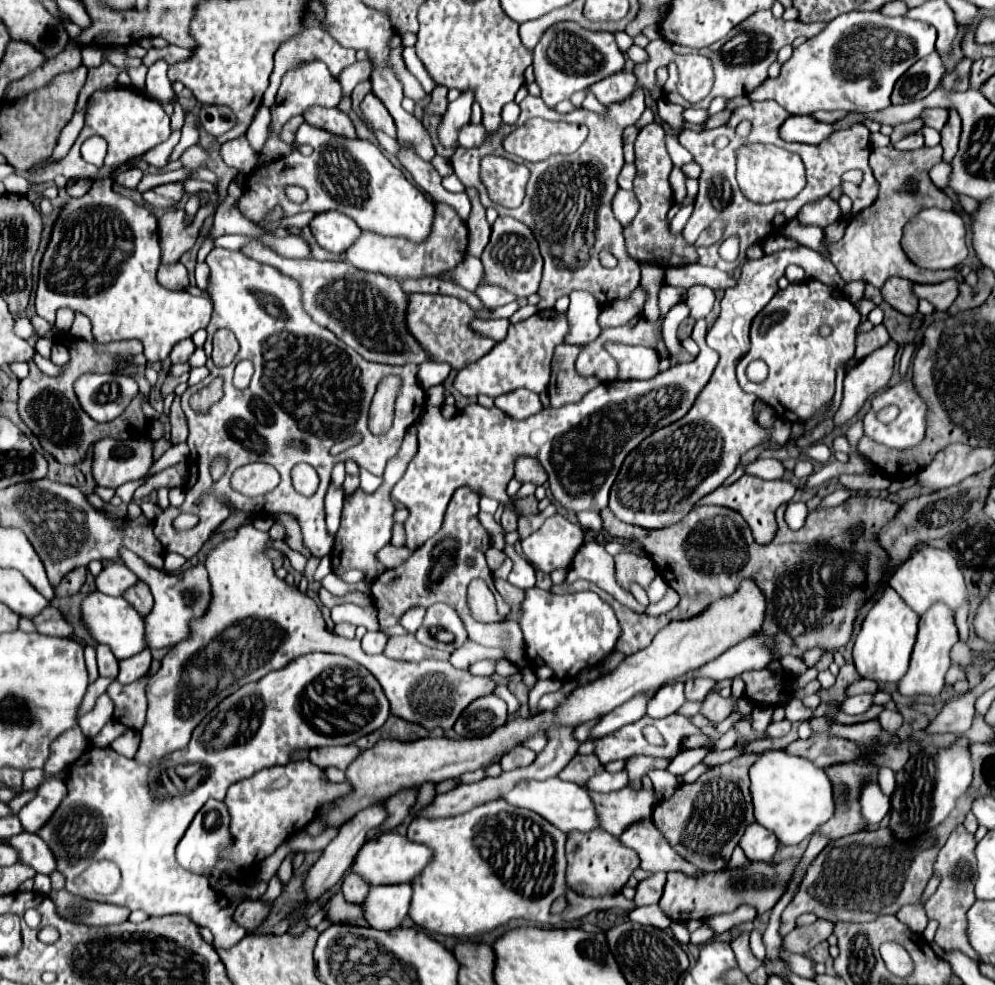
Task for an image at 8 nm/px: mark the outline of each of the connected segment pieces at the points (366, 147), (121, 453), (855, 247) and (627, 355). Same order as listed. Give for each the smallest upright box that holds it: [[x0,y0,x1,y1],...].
[[240,124,434,244],[92,438,152,488],[826,146,962,288],[606,344,660,380]]

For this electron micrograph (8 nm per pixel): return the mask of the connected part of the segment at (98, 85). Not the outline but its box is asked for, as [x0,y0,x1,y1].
[76,60,122,110]

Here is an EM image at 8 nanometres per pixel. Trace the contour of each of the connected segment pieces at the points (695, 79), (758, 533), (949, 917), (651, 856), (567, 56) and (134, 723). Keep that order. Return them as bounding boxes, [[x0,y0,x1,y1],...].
[[676,54,714,104],[698,474,796,542],[924,826,978,962],[620,824,704,876],[534,24,624,106],[106,677,149,730]]

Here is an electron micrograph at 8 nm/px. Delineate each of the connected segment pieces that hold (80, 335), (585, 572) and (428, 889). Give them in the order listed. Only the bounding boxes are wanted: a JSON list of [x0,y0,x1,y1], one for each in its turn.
[[70,314,96,344],[566,540,646,612],[408,800,632,938]]

